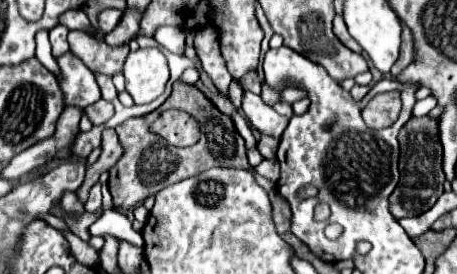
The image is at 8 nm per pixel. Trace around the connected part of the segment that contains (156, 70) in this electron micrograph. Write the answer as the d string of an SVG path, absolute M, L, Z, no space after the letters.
M140 48L128 54L122 74L126 78L126 92L132 96L134 104L146 104L164 92L170 70L158 48Z

